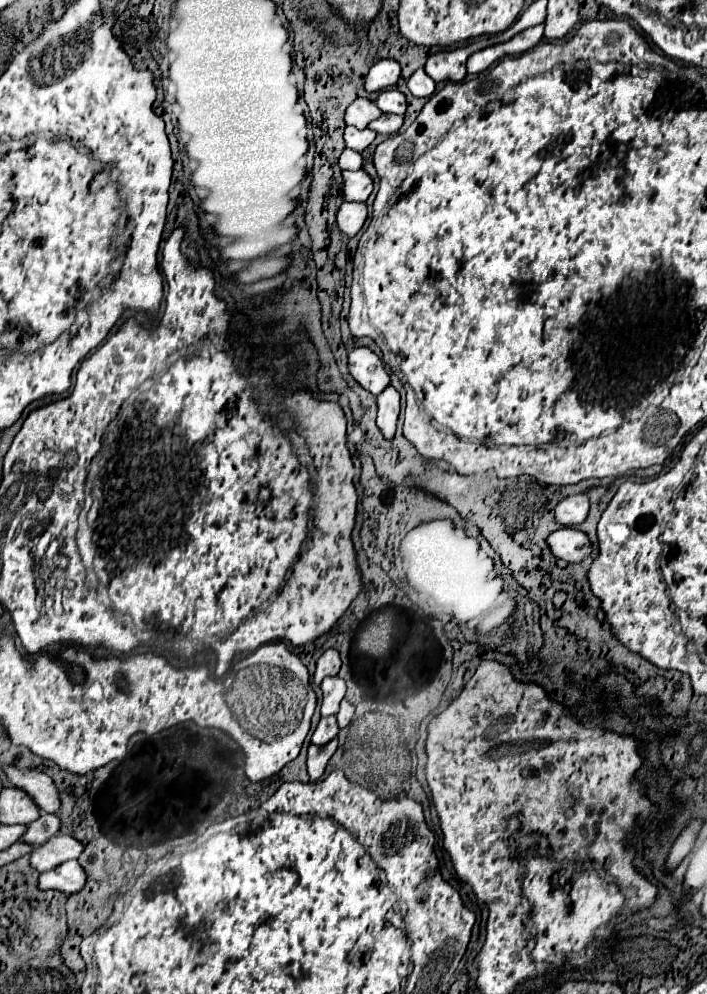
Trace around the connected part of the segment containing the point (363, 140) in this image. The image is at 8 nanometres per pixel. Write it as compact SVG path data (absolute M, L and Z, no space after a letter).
M347 126L345 128L345 146L351 150L357 150L357 152L363 152L375 140L375 136L377 134L369 128L357 130L355 126Z

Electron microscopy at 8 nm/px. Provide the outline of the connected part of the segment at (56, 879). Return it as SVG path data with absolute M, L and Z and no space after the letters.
M69 860L69 862L63 862L61 866L57 866L49 872L41 872L37 888L39 890L59 890L63 894L73 894L73 892L81 890L81 886L85 886L85 880L87 880L85 870L79 866L79 862Z

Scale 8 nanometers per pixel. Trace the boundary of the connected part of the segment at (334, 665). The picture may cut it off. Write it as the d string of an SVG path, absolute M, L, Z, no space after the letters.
M327 650L319 660L317 660L317 670L313 676L313 682L319 686L325 676L337 676L341 668L341 658L337 650Z

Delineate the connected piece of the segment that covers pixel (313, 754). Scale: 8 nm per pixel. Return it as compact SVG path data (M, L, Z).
M331 740L325 746L315 746L315 744L309 746L307 770L309 770L311 780L317 780L325 772L325 766L327 766L329 758L335 754L335 750L337 750L337 740Z

